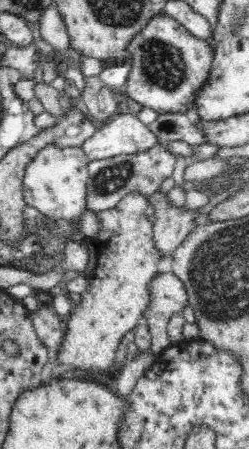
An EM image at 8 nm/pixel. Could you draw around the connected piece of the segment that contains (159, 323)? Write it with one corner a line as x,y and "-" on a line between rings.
173,272
158,273
150,281
151,305
144,313
143,322
148,324
151,350
158,355
171,346
167,325
174,313
181,313
188,307
189,298
184,282

